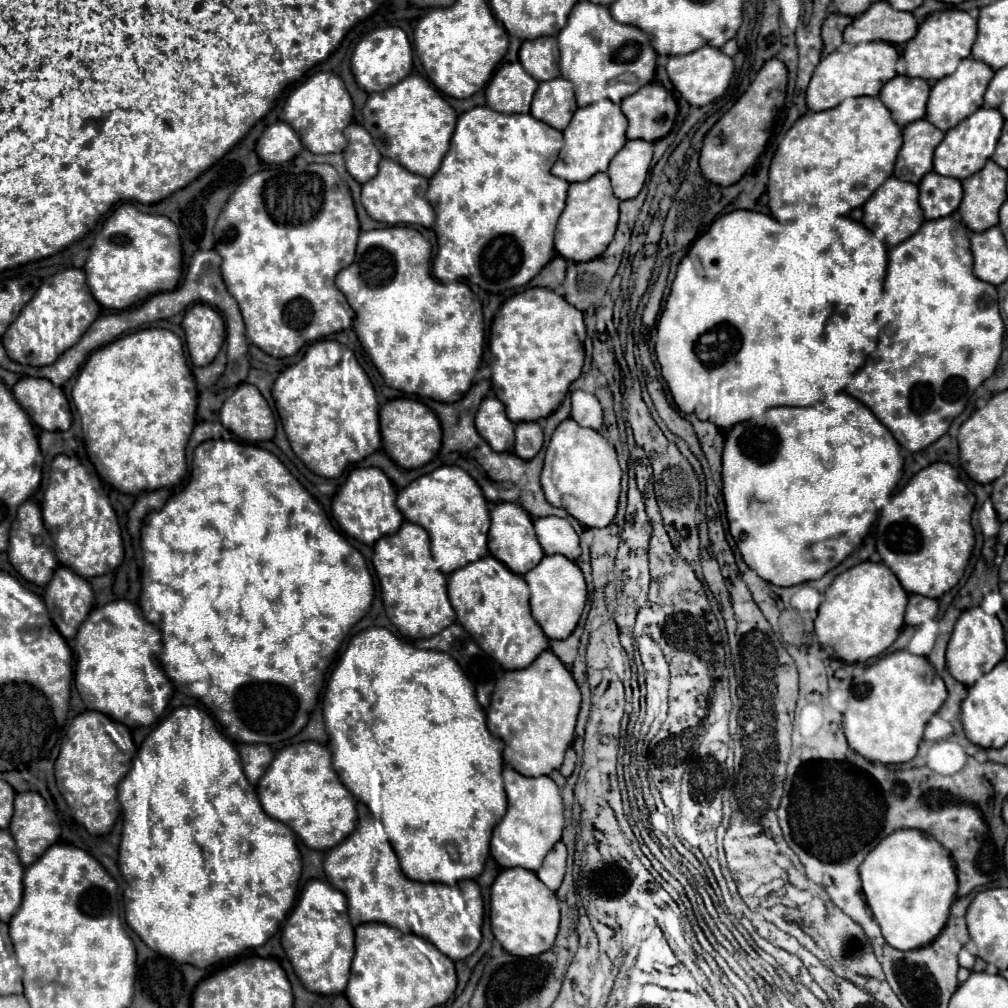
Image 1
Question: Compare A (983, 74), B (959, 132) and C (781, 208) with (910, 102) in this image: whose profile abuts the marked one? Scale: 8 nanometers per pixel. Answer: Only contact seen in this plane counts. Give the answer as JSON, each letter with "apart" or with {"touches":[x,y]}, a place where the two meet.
{"A":{"touches":[927,100]},"B":"apart","C":{"touches":[890,113]}}

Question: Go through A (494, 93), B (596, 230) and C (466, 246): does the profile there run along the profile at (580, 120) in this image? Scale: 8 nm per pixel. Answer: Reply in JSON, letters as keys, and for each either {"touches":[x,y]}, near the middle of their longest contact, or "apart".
{"A":"apart","B":{"touches":[589,178]},"C":{"touches":[557,159]}}

